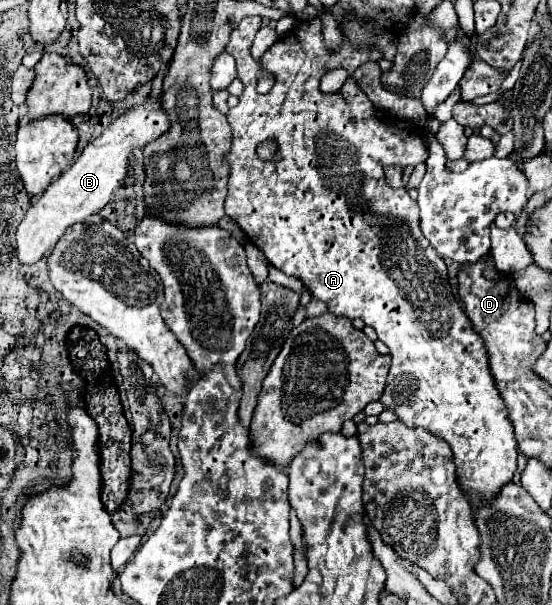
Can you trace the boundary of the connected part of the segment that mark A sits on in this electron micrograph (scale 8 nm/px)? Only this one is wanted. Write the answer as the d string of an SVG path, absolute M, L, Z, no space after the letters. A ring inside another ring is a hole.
M245 17L231 33L231 41L227 45L227 53L235 57L237 61L237 77L241 79L241 83L245 85L245 91L243 95L239 97L239 105L229 109L227 113L227 121L233 129L233 137L231 137L231 149L229 153L225 155L225 161L229 165L229 183L227 183L227 199L225 199L225 213L243 229L243 233L247 235L247 239L251 243L255 243L263 253L265 257L269 259L269 263L273 267L277 267L279 271L283 271L285 275L293 275L293 277L299 277L303 281L303 285L309 289L309 293L327 303L329 305L329 311L337 316L344 316L351 320L363 319L366 326L371 326L375 331L377 331L377 337L389 347L389 355L391 355L391 369L389 369L389 377L387 377L387 385L385 385L385 391L381 395L381 403L385 405L385 409L393 411L397 415L397 421L401 421L405 427L423 427L427 431L431 431L435 437L443 439L451 451L453 451L453 463L457 467L457 481L463 489L463 493L469 497L469 503L473 507L479 507L479 505L485 505L487 501L493 501L499 491L511 483L515 471L517 471L517 457L519 457L519 447L517 447L517 439L515 439L515 433L513 433L513 423L509 419L509 411L507 411L507 405L495 385L495 379L493 379L493 373L491 373L491 367L489 367L489 357L487 357L487 349L485 349L485 341L475 333L473 329L473 323L469 321L469 317L465 315L465 311L461 309L461 305L455 301L453 297L453 291L451 291L451 285L449 285L449 277L447 277L447 267L443 263L443 259L435 253L435 249L431 249L431 245L427 245L427 239L423 237L421 229L419 229L419 207L417 207L417 201L411 201L411 197L407 195L407 191L401 187L401 189L393 189L385 183L385 175L383 175L383 169L387 165L401 165L401 167L415 167L417 163L425 161L427 159L427 149L423 145L423 131L421 127L409 123L409 121L399 121L399 119L389 119L389 117L383 117L383 113L379 113L373 103L367 99L367 95L355 85L353 81L353 71L365 63L365 61L379 61L383 55L379 51L357 51L351 47L351 43L347 39L343 39L343 45L337 53L327 53L325 51L325 45L323 45L323 39L321 39L321 21L319 19L313 19L309 23L303 23L299 27L295 27L293 31L289 31L285 37L281 37L263 57L261 61L255 61L251 57L251 43L253 43L253 37L257 33L257 29L261 27L261 17ZM331 69L345 69L349 73L349 77L345 79L343 87L339 93L323 93L319 89L319 83L323 79L323 75ZM259 71L271 71L273 77L275 77L275 85L269 93L261 95L257 91L257 75ZM351 117L355 117L357 121L351 123ZM267 137L273 137L277 139L279 143L279 153L271 159L271 161L261 161L255 153L255 147L265 141Z

